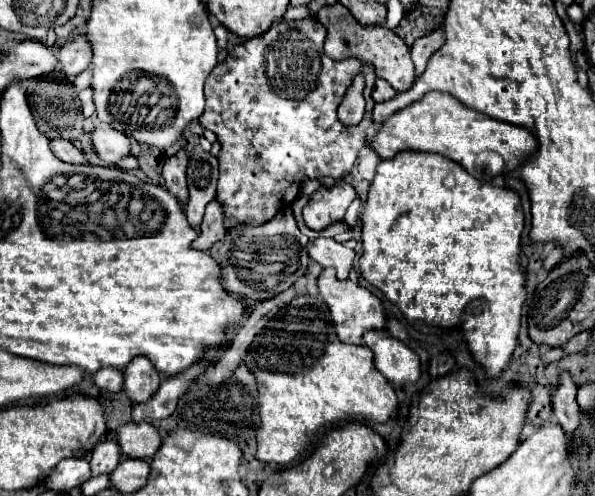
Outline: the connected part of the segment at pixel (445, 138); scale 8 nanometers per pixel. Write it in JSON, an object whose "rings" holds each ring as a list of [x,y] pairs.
{"rings":[[[432,91],[432,93],[426,93],[420,101],[400,109],[388,121],[384,121],[382,129],[370,141],[370,145],[382,159],[390,159],[396,153],[406,151],[406,149],[440,153],[440,155],[460,163],[472,175],[480,175],[476,171],[478,153],[496,151],[504,159],[506,169],[512,171],[512,169],[518,169],[520,163],[524,163],[524,159],[528,159],[528,155],[532,155],[532,151],[536,151],[536,137],[532,135],[532,131],[528,131],[524,127],[504,123],[504,121],[492,119],[488,115],[482,115],[478,111],[472,111],[472,109],[464,107],[452,95]]]}

